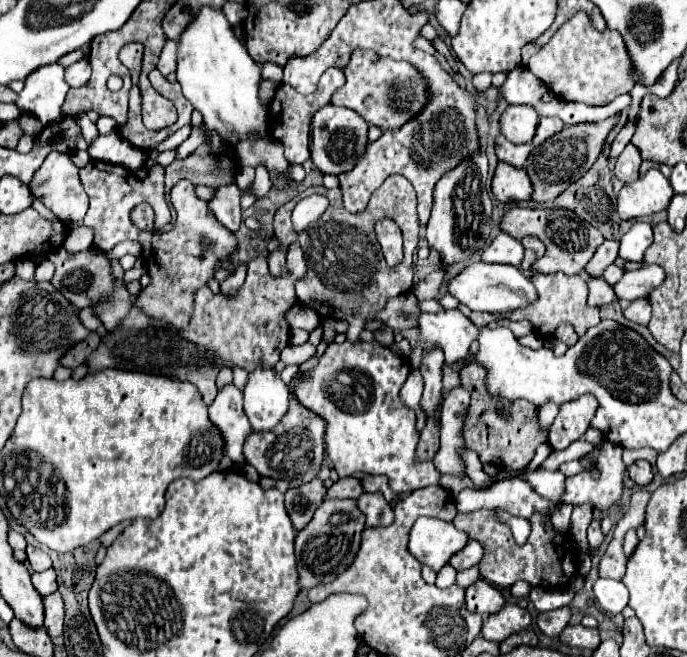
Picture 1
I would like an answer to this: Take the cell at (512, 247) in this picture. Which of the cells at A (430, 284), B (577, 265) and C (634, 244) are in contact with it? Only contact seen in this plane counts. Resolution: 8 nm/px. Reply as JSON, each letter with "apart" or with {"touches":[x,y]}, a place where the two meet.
{"A":"apart","B":{"touches":[512,236]},"C":"apart"}

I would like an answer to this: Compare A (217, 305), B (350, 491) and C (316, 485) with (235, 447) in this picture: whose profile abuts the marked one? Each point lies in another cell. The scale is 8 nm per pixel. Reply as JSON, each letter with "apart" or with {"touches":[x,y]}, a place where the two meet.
{"A":{"touches":[214,398]},"B":"apart","C":"apart"}

